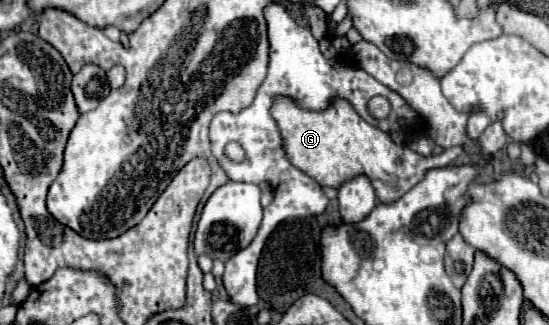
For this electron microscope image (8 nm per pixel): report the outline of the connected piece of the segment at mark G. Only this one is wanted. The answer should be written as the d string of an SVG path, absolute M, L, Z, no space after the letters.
M275 97L271 117L275 117L275 123L279 125L287 159L297 169L307 173L319 185L329 187L339 187L343 181L365 173L371 179L379 201L383 203L397 201L425 177L427 169L448 166L463 153L461 147L451 147L439 155L421 157L407 147L399 147L379 127L361 119L351 103L343 101L341 97L331 101L331 105L321 111L299 109L291 97Z

